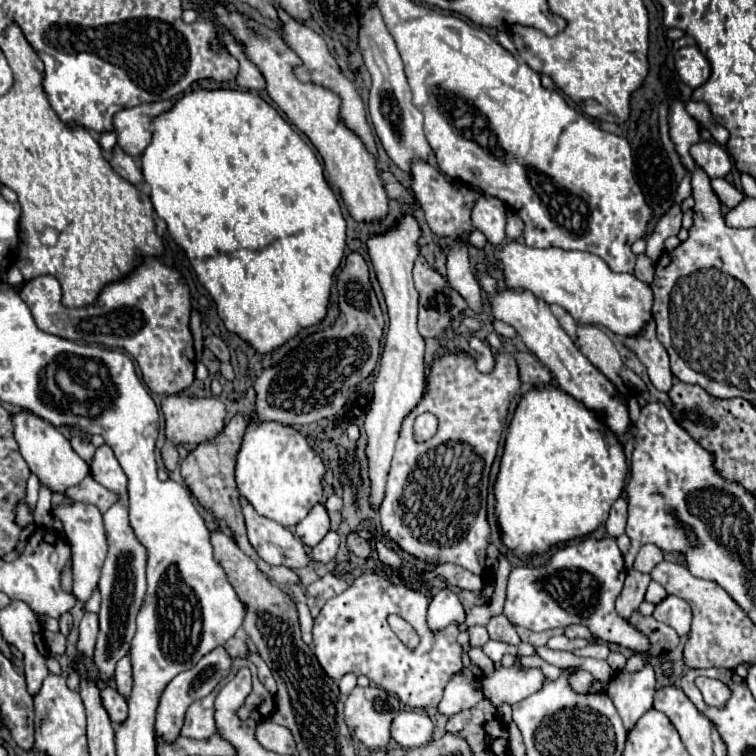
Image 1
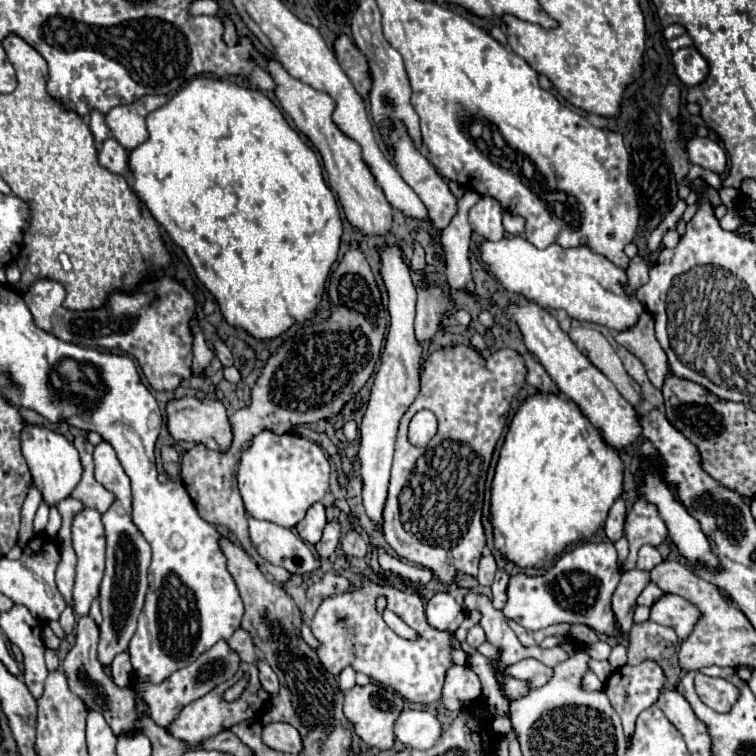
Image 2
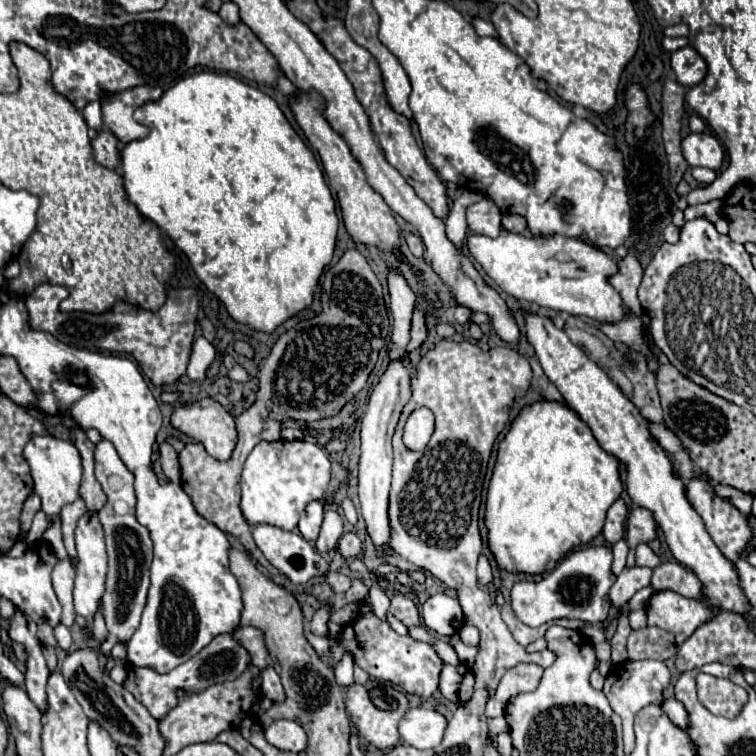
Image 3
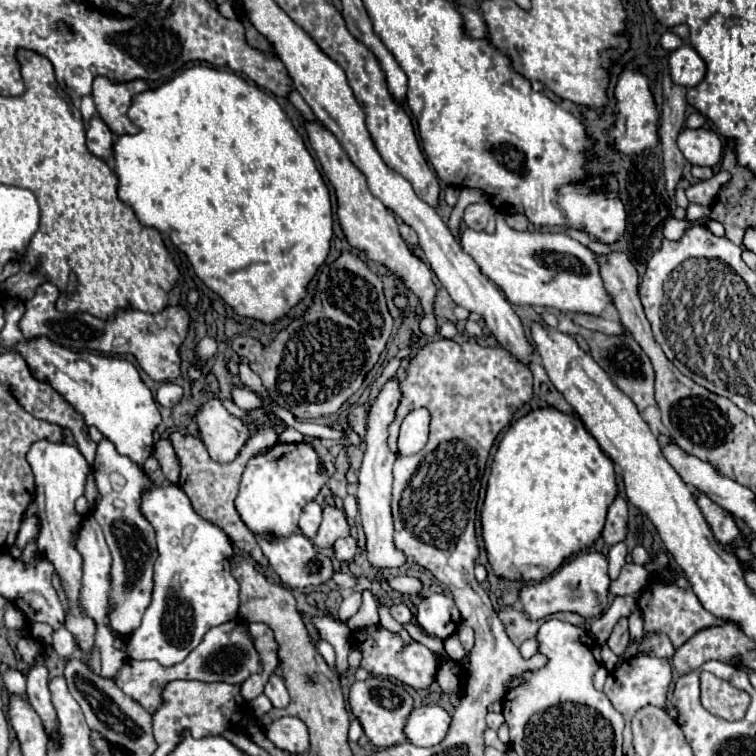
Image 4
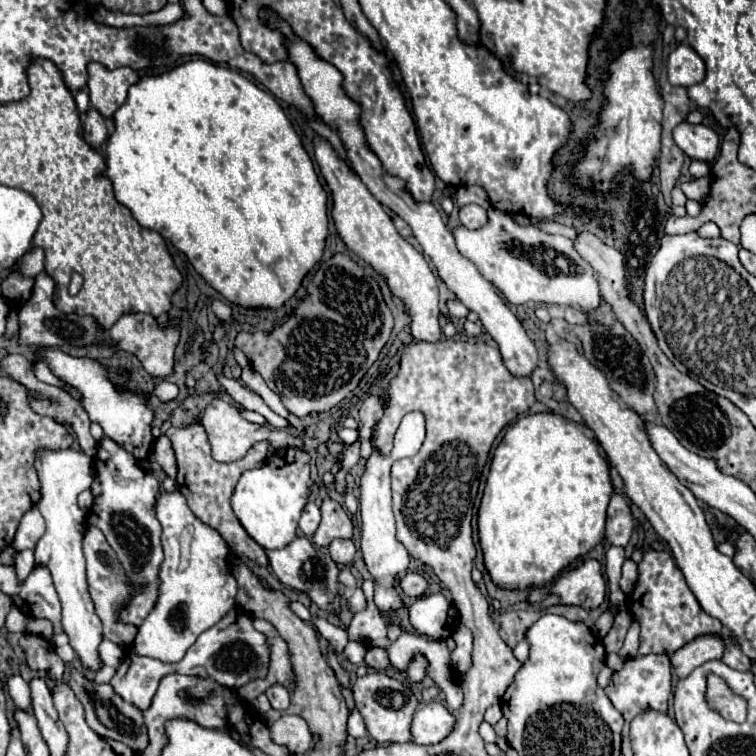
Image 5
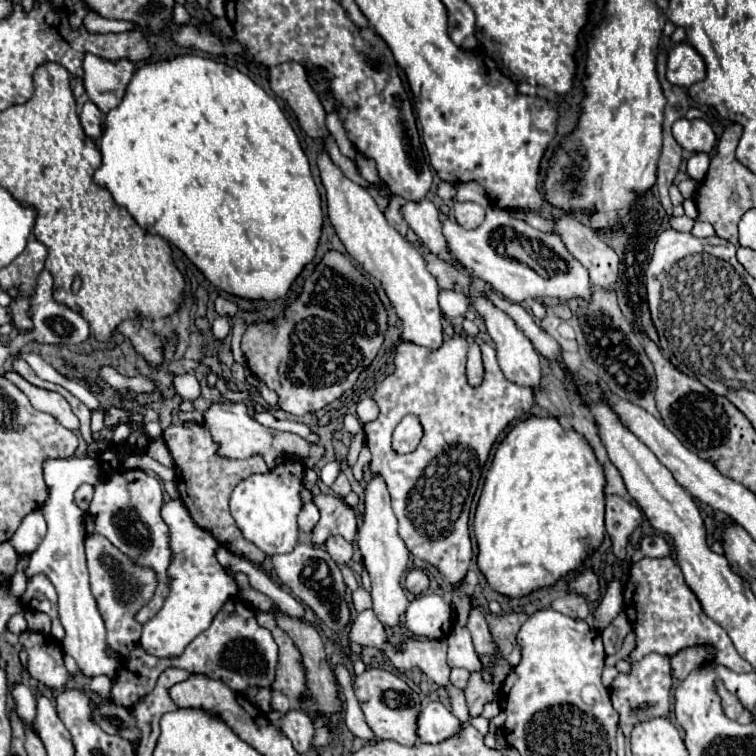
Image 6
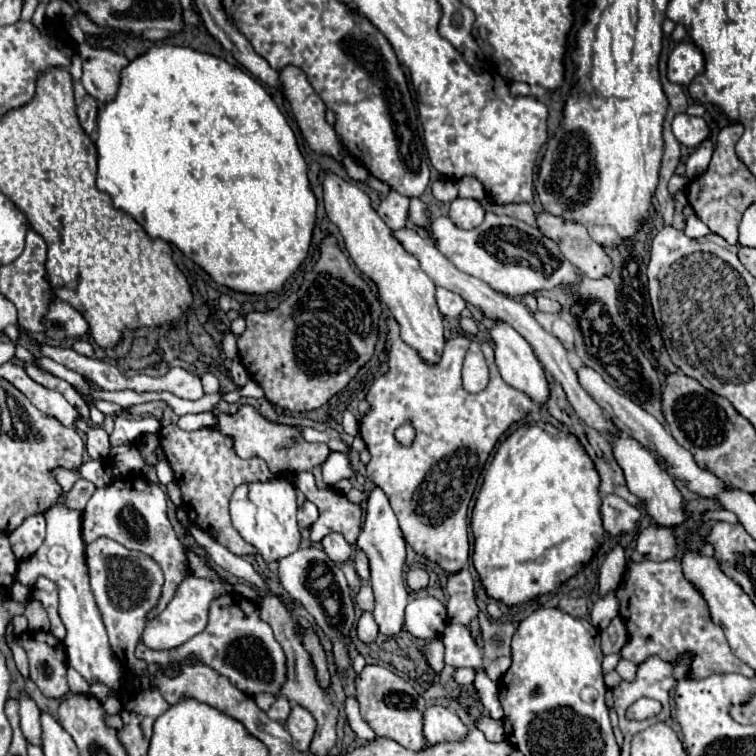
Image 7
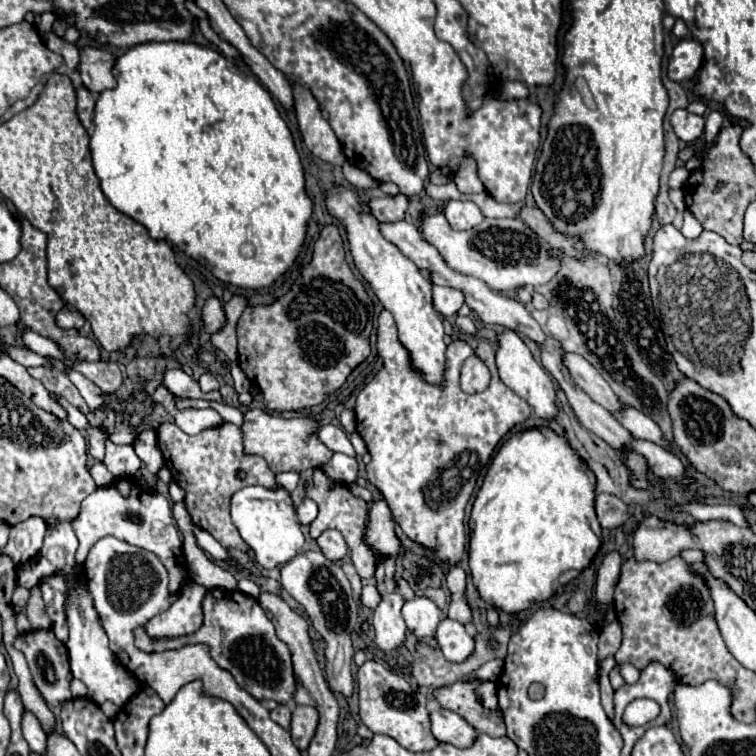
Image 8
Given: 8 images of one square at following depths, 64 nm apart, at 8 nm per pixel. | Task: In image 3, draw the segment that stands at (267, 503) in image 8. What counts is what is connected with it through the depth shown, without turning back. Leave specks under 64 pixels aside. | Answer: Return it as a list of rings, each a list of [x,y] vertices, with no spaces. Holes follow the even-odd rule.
[[[310,440],[260,442],[248,456],[242,470],[240,508],[248,524],[270,524],[282,530],[296,530],[306,504],[322,500],[330,482],[330,460]]]

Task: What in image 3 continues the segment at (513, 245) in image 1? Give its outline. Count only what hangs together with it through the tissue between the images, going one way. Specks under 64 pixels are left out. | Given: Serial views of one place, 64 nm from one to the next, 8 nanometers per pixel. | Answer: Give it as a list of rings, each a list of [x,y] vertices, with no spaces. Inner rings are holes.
[[[500,228],[498,238],[470,234],[466,238],[466,248],[484,268],[484,272],[516,300],[534,302],[572,316],[586,316],[596,322],[618,322],[624,318],[620,296],[608,288],[608,276],[616,272],[616,262],[582,240],[556,234],[536,238]]]

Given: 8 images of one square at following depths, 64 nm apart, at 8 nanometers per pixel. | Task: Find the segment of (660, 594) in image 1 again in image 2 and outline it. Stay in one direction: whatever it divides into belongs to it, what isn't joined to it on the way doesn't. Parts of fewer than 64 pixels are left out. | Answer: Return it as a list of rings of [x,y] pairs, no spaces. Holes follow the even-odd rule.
[[[650,582],[650,584],[642,590],[642,594],[638,596],[636,604],[638,604],[638,606],[652,606],[662,594],[664,594],[664,592],[662,592],[654,582]]]

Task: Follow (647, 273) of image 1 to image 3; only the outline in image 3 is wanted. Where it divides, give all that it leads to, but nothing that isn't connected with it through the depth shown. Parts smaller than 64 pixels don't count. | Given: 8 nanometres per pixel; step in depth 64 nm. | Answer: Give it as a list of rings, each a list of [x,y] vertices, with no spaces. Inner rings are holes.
[[[624,256],[620,262],[616,262],[616,266],[618,266],[618,272],[612,274],[608,278],[608,282],[620,294],[622,304],[628,308],[630,316],[644,316],[640,300],[636,296],[636,290],[640,286],[642,276],[644,276],[640,262],[634,256]]]

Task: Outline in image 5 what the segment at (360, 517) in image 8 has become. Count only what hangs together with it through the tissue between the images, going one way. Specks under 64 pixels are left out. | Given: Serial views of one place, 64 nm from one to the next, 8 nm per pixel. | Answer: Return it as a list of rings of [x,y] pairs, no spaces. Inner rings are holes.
[[[324,498],[320,510],[322,510],[322,522],[312,536],[312,542],[316,546],[328,546],[334,538],[352,538],[354,522],[342,508],[342,504],[334,502],[332,498]]]

